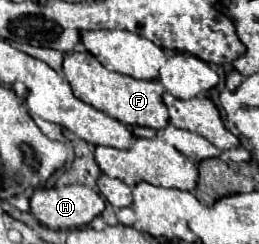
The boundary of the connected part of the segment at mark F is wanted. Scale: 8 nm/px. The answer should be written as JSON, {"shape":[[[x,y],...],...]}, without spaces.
{"shape":[[[70,53],[64,59],[64,77],[68,79],[72,93],[96,107],[98,111],[122,121],[128,127],[152,127],[152,129],[164,129],[168,125],[168,109],[162,101],[162,93],[166,91],[160,81],[140,81],[132,79],[114,71],[108,71],[104,65],[96,61],[90,53]]]}

